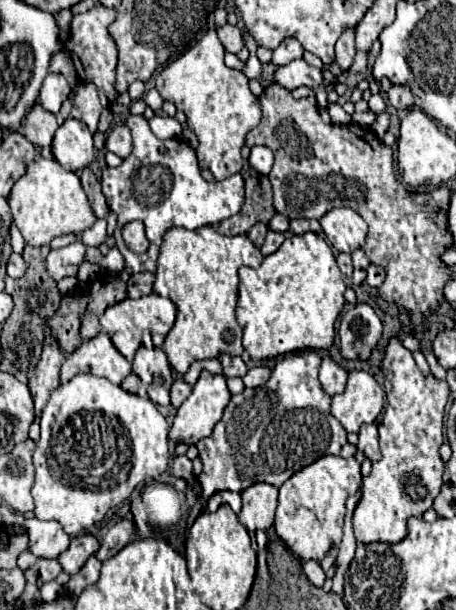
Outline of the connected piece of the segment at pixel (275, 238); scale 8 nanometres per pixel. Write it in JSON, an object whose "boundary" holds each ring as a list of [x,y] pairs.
{"boundary":[[[268,231],[268,235],[266,235],[266,241],[264,241],[264,245],[260,247],[262,255],[266,257],[266,255],[274,253],[274,251],[276,251],[276,249],[282,245],[282,241],[284,241],[284,235],[282,235],[282,233],[276,233],[276,231]]]}

